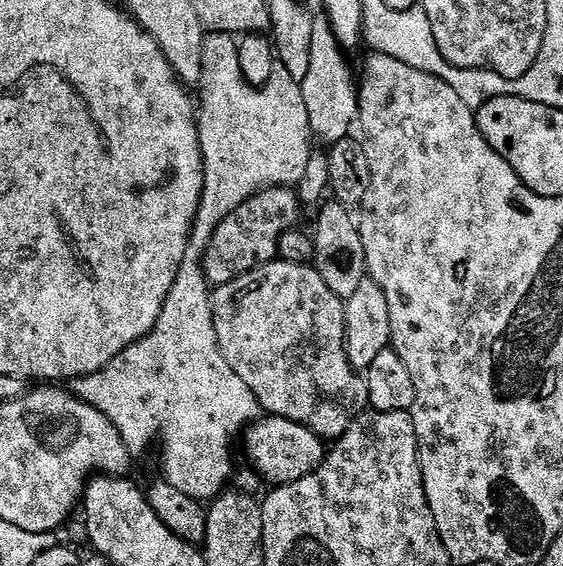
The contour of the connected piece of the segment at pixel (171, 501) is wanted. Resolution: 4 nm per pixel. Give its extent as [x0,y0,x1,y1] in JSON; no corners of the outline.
[71,33,315,544]

